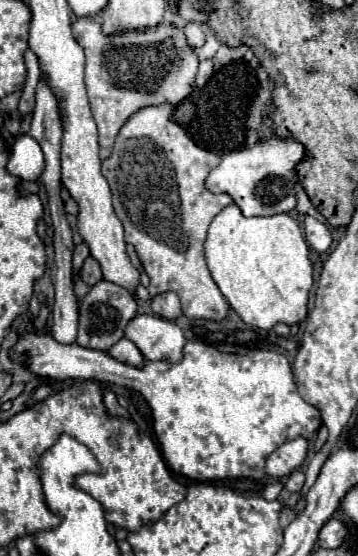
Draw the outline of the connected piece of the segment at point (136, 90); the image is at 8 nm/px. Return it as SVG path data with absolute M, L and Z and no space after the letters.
M75 17L71 23L73 35L79 41L79 45L85 51L87 57L87 65L85 65L85 87L87 87L87 97L91 103L91 111L93 111L93 119L97 123L99 129L99 157L107 159L113 151L113 143L115 137L119 133L119 129L125 125L125 121L137 113L143 107L149 105L179 105L195 87L195 75L197 75L197 65L199 65L199 57L195 53L195 49L187 43L185 37L185 29L169 23L169 21L161 21L155 27L147 27L147 29L125 29L125 31L115 31L111 35L105 35L99 27L99 17Z

